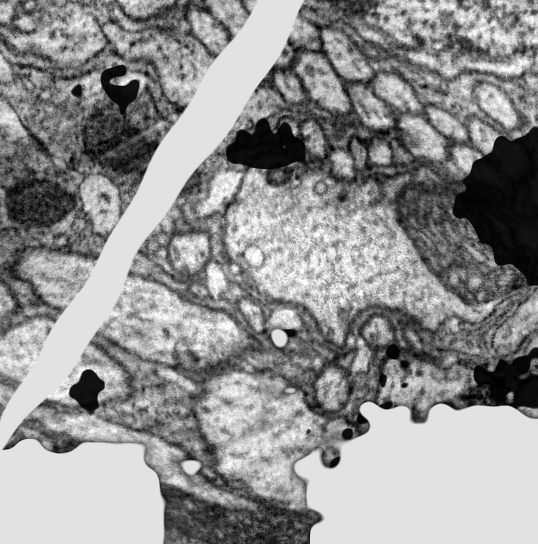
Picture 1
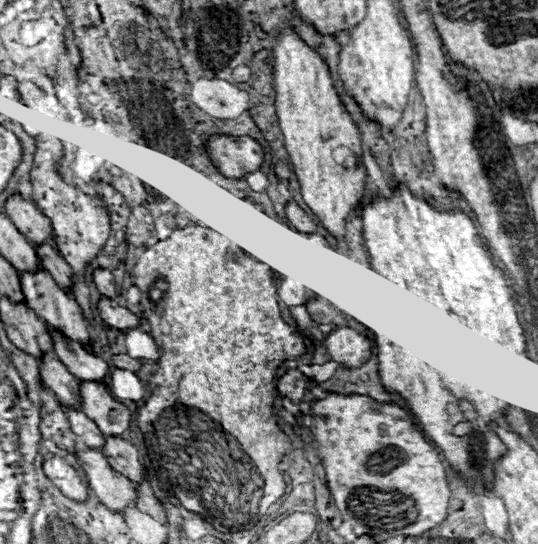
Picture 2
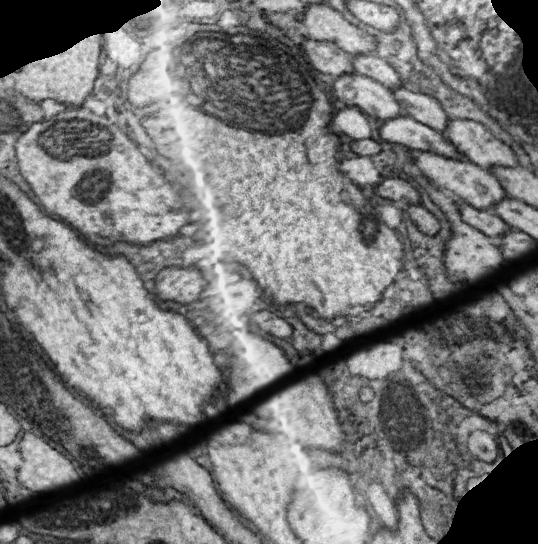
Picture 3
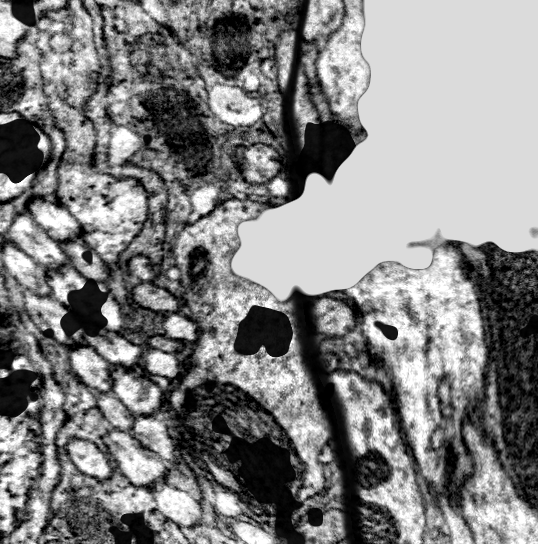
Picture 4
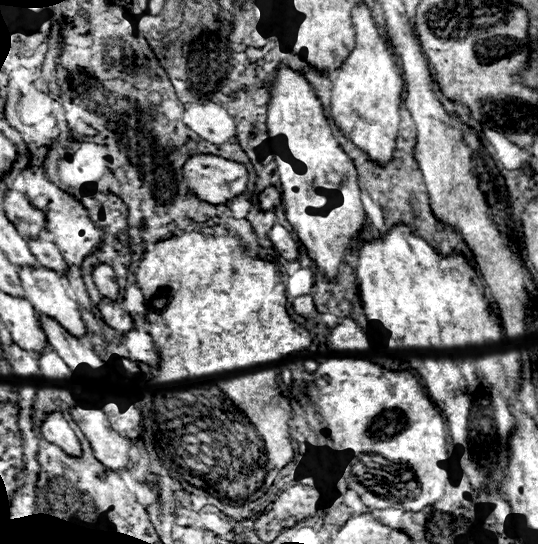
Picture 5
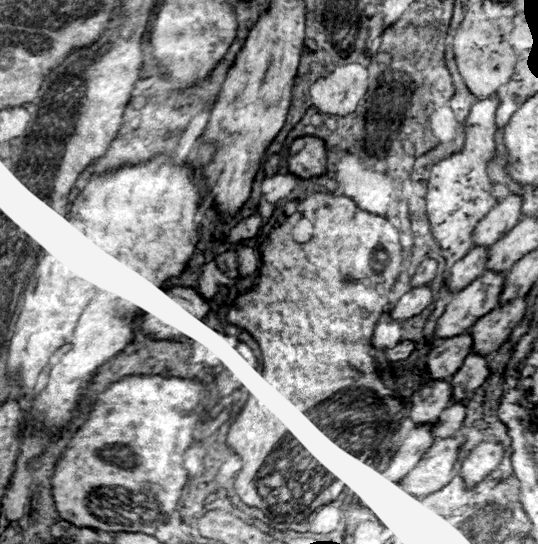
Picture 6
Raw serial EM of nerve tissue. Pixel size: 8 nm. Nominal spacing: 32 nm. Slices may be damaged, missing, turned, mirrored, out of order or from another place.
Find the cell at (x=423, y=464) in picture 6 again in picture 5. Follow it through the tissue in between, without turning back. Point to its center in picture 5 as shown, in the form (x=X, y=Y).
(x=114, y=453)

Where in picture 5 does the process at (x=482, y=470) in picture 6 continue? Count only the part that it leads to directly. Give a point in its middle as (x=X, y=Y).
(x=56, y=430)

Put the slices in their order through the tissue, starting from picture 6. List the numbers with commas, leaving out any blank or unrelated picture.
6, 1, 4, 2, 3, 5

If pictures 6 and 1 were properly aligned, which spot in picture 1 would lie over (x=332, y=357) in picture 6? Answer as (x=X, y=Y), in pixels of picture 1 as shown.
(x=362, y=227)

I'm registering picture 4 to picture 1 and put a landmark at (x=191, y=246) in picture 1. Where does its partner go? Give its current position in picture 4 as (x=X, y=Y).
(x=260, y=165)

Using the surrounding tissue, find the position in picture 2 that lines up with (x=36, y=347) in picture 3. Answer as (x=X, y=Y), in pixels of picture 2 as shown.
(x=521, y=315)

